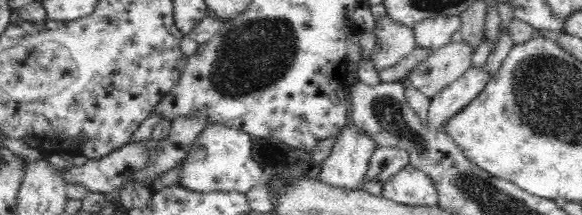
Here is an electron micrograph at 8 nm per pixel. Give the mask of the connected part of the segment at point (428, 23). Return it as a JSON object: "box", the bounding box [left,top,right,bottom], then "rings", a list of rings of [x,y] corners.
{"box":[413,16,461,49],"rings":[[[438,16],[418,22],[413,31],[416,46],[440,49],[456,39],[461,21],[458,16]]]}

